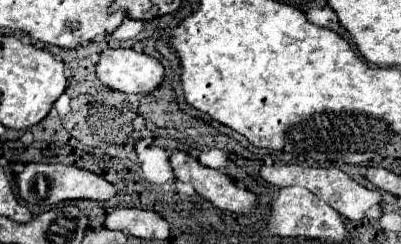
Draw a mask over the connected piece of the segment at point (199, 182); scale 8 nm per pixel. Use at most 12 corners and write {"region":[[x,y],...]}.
{"region":[[186,152],[170,156],[176,178],[220,210],[248,214],[256,196]]}

